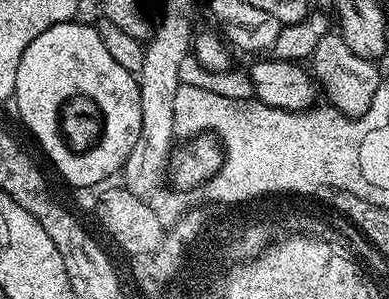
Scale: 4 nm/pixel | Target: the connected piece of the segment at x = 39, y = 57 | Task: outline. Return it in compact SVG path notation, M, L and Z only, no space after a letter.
M68 22L58 24L49 30L45 30L45 34L37 34L37 38L33 38L33 42L29 42L29 46L25 50L21 58L21 66L17 66L17 80L19 81L19 109L23 111L23 116L27 116L27 124L31 128L35 128L35 133L39 136L39 140L43 140L46 152L51 152L51 156L59 164L59 169L63 174L72 176L75 184L91 184L92 178L99 178L103 182L109 181L111 175L118 173L125 161L129 158L130 151L137 143L138 134L141 131L141 90L139 89L139 81L136 73L125 70L125 66L113 59L109 50L105 50L105 42L101 38L98 27L90 28L87 24L79 24L80 22Z

